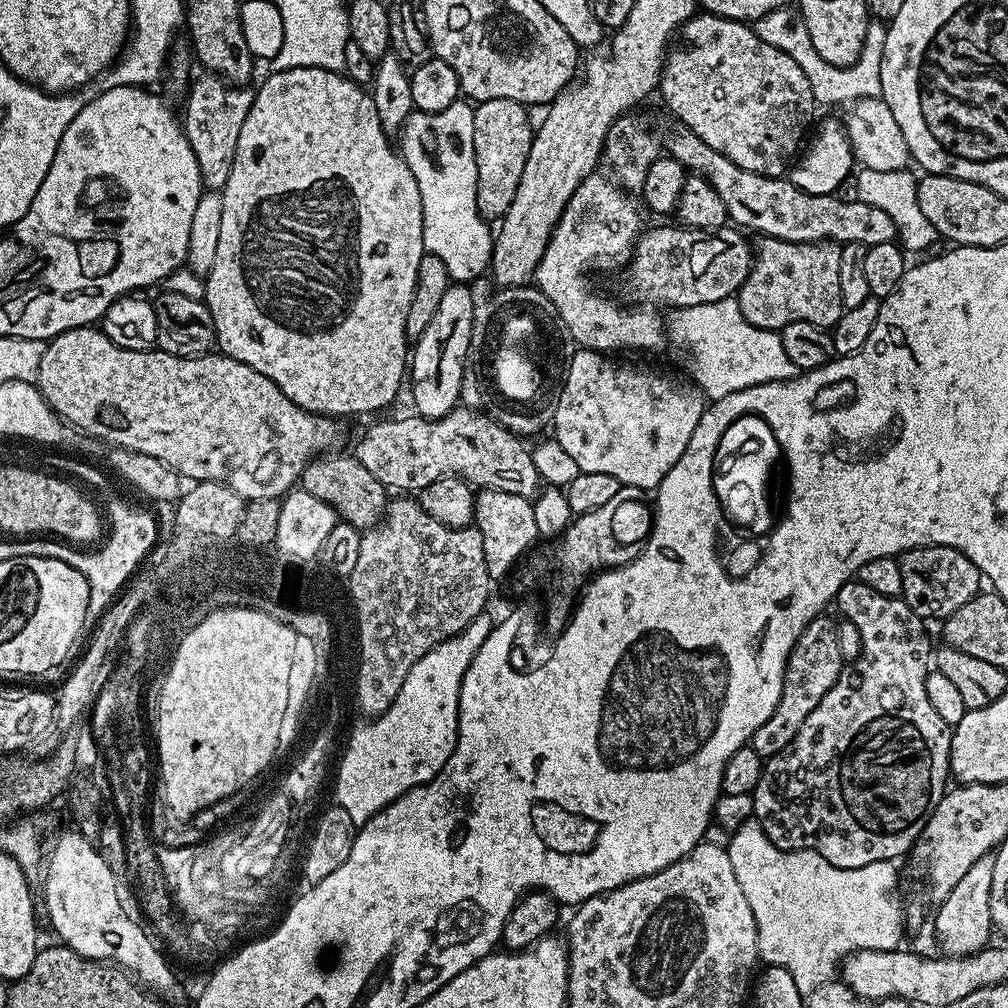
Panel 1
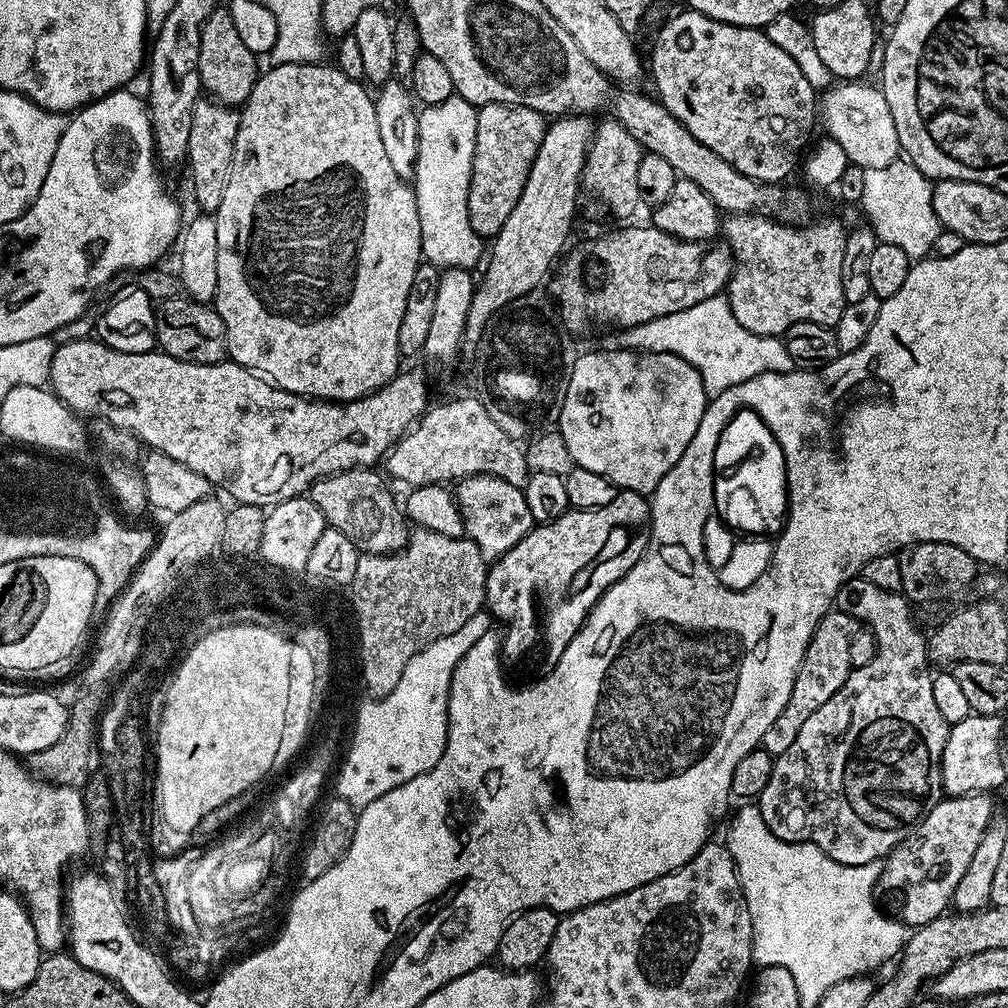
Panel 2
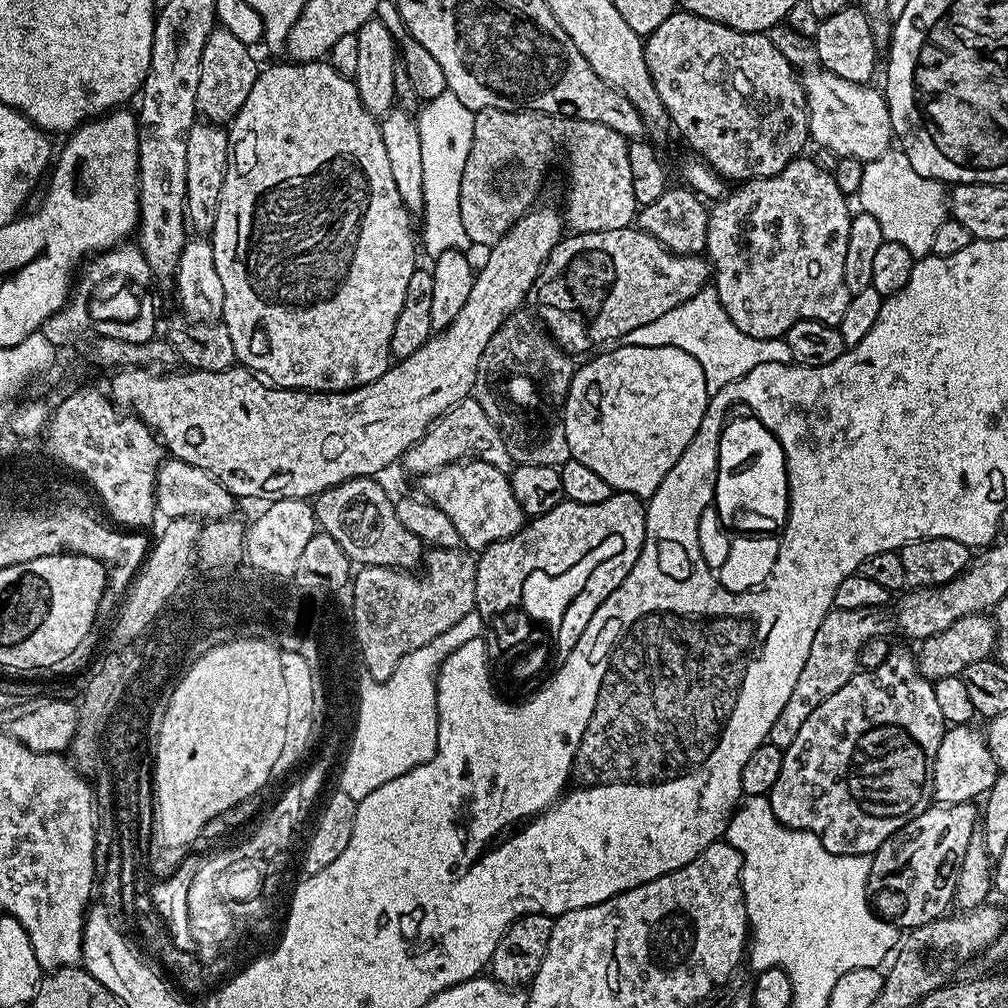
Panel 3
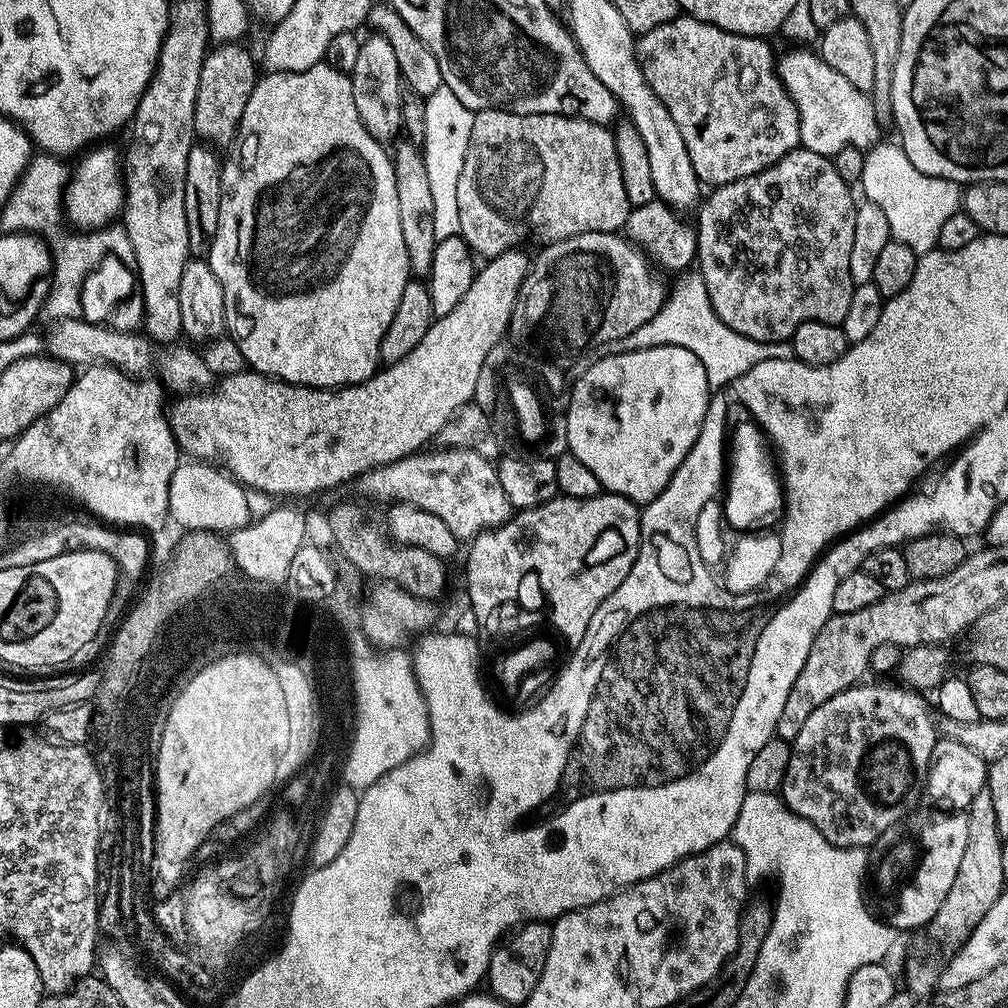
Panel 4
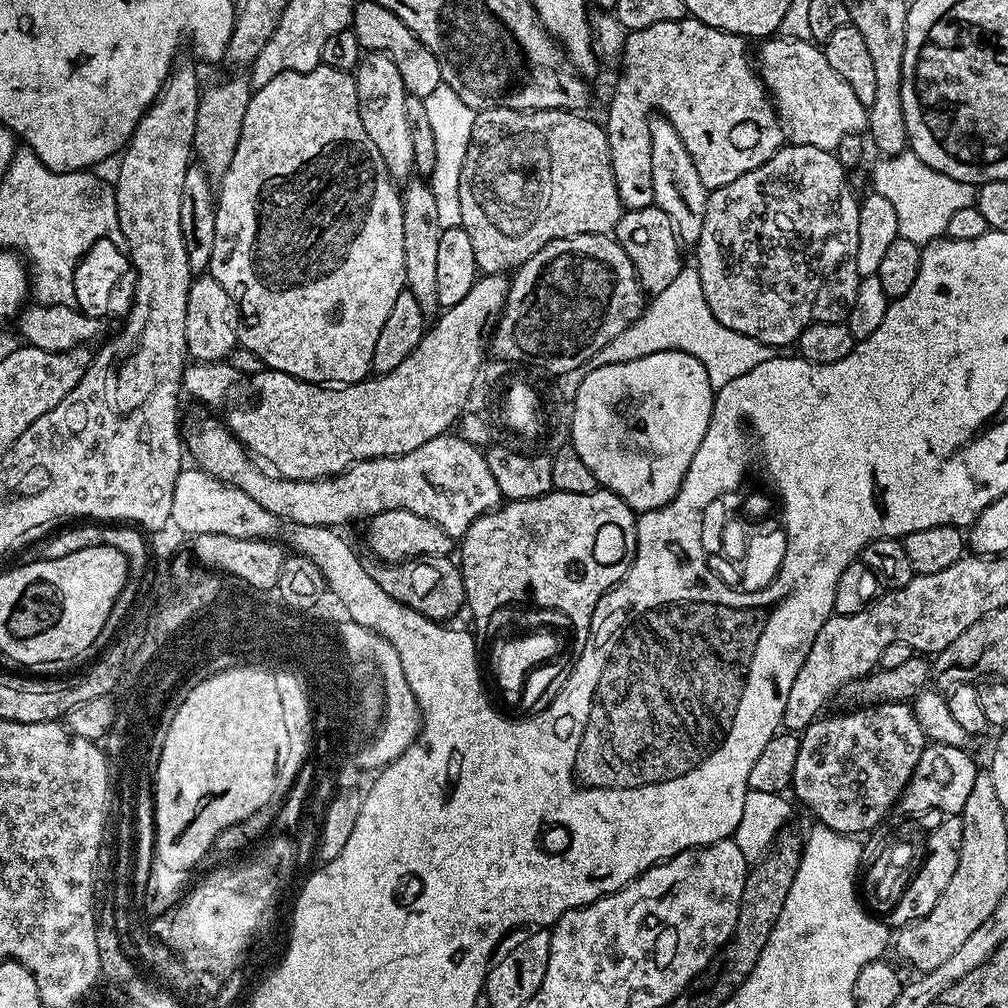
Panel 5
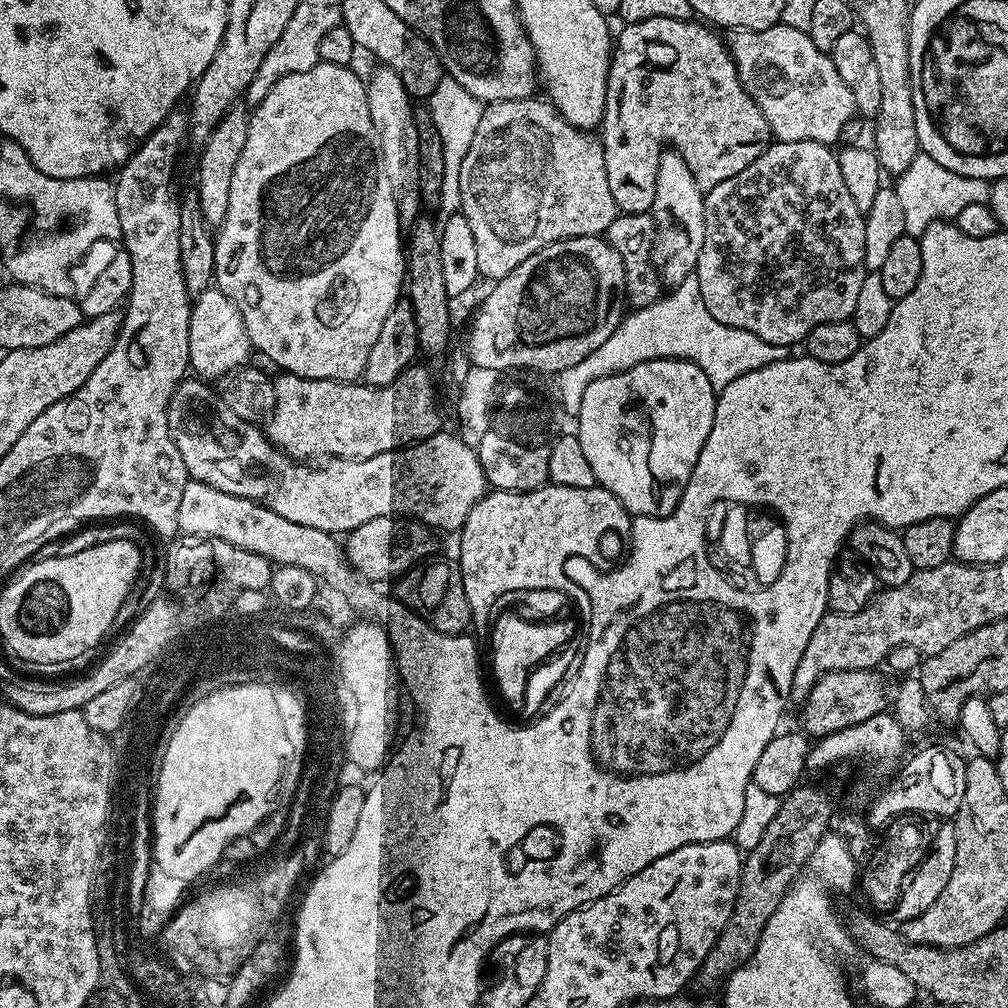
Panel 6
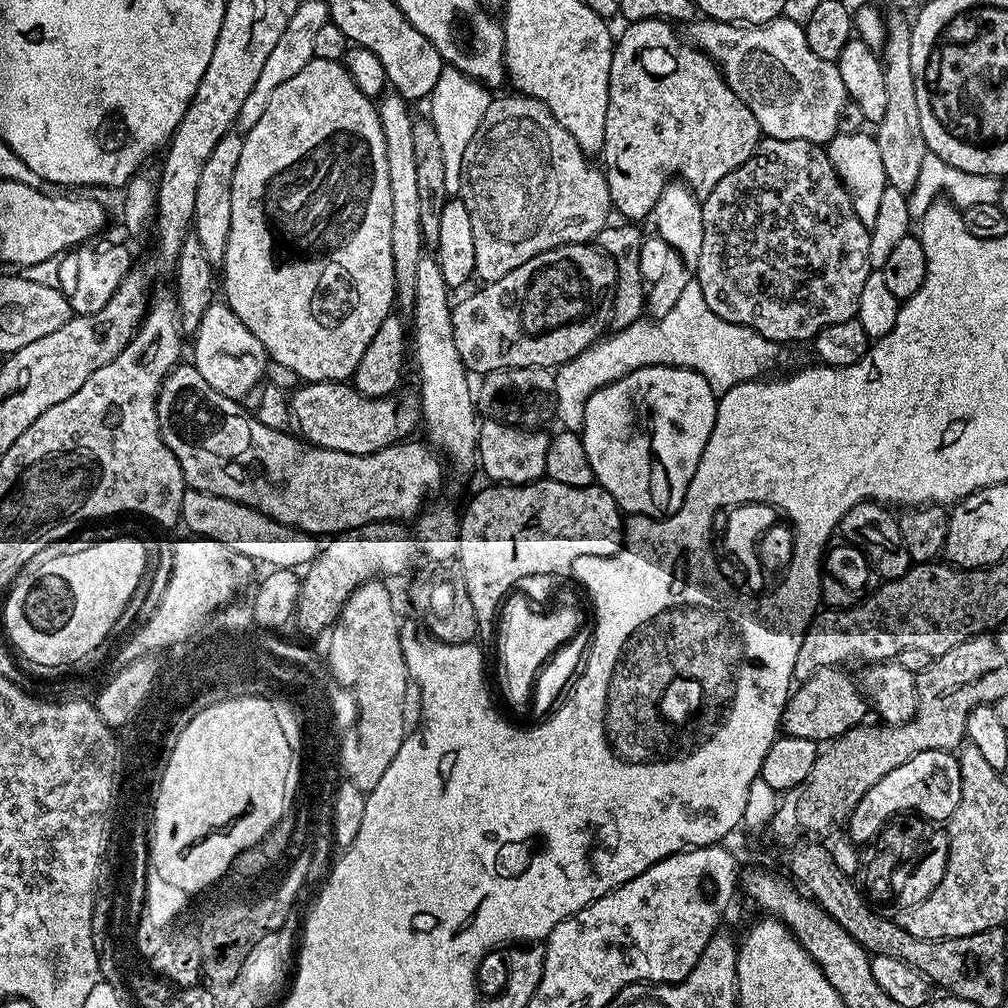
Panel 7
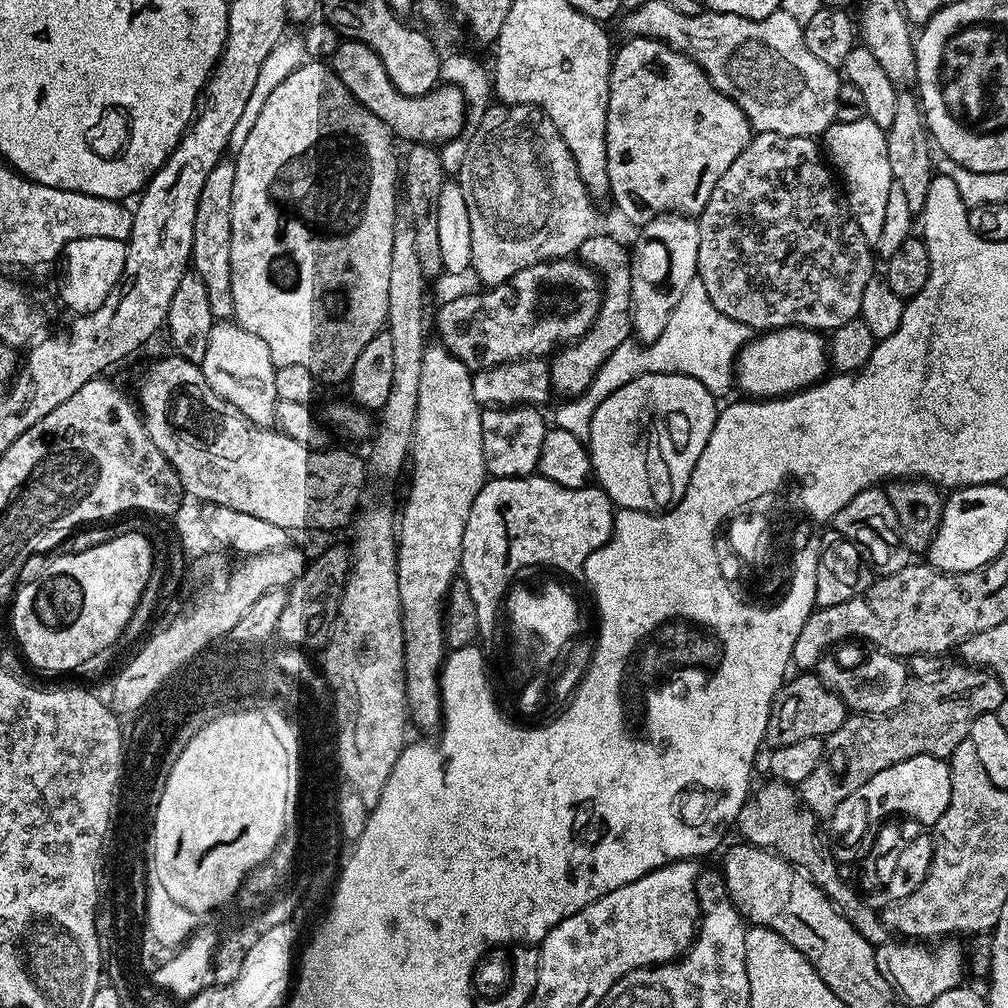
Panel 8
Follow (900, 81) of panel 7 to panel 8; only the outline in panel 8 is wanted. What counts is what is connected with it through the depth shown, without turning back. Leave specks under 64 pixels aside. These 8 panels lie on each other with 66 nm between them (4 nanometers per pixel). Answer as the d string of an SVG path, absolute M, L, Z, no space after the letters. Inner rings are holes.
M908 90L896 93L894 122L886 129L886 135L888 138L886 154L890 158L892 182L902 186L902 191L906 193L906 203L910 205L912 213L923 213L926 194L930 190L930 182L934 175L934 160L932 164L934 148L930 143L928 125L924 123L924 114L920 111L920 103L913 93L912 96L908 93Z

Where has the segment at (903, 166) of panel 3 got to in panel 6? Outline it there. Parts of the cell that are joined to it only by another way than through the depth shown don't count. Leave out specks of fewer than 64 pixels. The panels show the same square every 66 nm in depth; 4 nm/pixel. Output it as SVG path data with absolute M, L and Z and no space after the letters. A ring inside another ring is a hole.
M923 154L916 156L914 162L906 166L904 173L895 177L894 187L906 217L905 233L917 238L935 220L951 221L966 206L988 203L992 193L992 184L989 181L954 174L954 170L946 170L946 166L938 166L934 158Z

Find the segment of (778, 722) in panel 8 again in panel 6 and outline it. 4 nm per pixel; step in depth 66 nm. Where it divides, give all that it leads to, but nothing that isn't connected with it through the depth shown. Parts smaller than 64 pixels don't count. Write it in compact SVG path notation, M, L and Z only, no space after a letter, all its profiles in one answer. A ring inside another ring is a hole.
M863 668L838 670L820 676L799 709L800 720L804 723L803 731L809 737L819 738L838 730L846 730L850 726L858 726L858 722L866 722L866 718L874 718L874 714L888 712L894 692L891 687L888 689L888 684L884 681L885 673L881 672Z

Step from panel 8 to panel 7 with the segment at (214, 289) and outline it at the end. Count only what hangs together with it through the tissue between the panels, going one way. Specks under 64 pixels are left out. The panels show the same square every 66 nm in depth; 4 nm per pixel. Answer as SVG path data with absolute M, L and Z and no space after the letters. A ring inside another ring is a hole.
M239 131L227 132L214 146L210 158L206 158L206 166L198 181L198 191L194 197L194 218L192 228L198 242L202 242L202 250L206 250L206 258L214 266L223 265L226 254L226 242L230 238L230 190L234 190L234 174L238 170L238 161L242 158L244 137Z

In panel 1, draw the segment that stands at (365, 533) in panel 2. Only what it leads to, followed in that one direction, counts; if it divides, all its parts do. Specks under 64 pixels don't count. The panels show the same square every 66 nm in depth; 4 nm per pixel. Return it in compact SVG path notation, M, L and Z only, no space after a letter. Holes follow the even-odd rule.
M336 455L317 456L309 462L300 475L299 487L306 494L314 494L314 498L322 498L322 502L329 504L343 523L353 524L361 530L375 528L383 520L390 503L389 489L378 482L378 478L374 478L374 474L370 474L370 470L366 470L355 455Z

